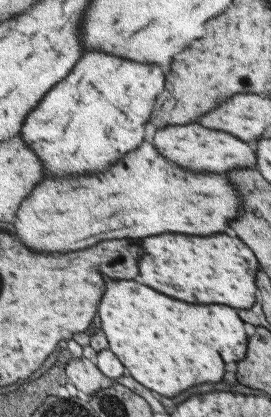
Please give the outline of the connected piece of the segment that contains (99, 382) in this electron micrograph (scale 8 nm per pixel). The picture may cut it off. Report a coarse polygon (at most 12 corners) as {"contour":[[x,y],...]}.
{"contour":[[73,359],[67,375],[86,398],[113,387],[91,359]]}

